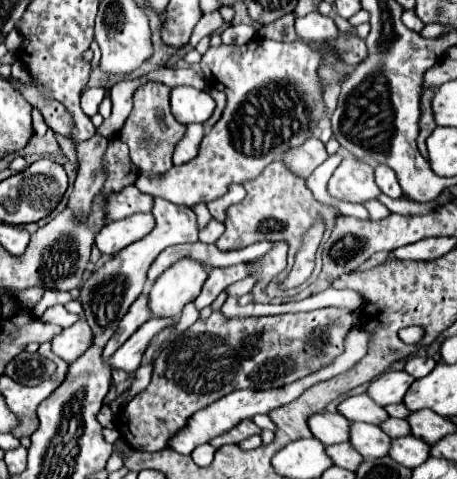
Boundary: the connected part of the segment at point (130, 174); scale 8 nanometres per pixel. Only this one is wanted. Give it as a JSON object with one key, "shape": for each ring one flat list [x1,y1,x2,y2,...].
{"shape":[[111,139,105,155,105,171,107,171,107,181,103,187,103,193,111,191,121,191,125,185,131,185,137,181,139,171,131,163,129,157,129,147,121,139]]}

